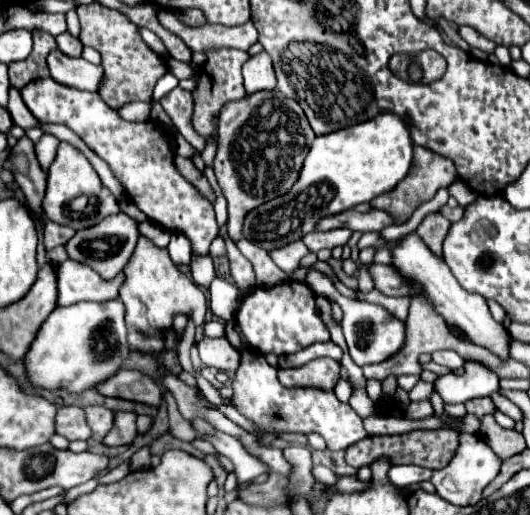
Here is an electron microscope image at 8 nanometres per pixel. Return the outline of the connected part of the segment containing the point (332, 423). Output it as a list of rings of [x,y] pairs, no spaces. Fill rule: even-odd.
[[[242,350],[242,360],[236,370],[232,388],[232,402],[238,406],[238,412],[254,420],[260,428],[268,432],[268,436],[262,442],[270,442],[284,432],[318,432],[326,440],[330,450],[346,450],[348,446],[368,436],[368,432],[362,426],[362,418],[350,408],[350,404],[340,402],[334,396],[334,392],[324,392],[316,388],[284,388],[278,382],[276,368],[270,366],[260,352]]]

